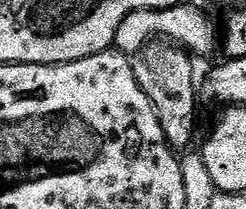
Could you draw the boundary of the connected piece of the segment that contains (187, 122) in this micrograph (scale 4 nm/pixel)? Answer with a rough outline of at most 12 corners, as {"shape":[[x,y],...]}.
{"shape":[[166,39],[130,54],[168,145],[195,137],[196,62]]}

